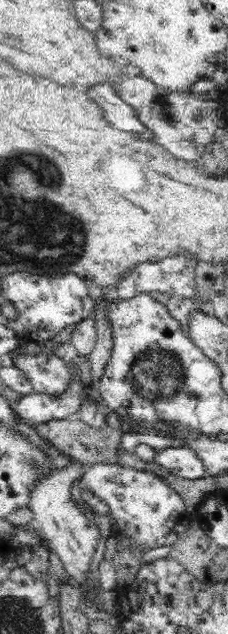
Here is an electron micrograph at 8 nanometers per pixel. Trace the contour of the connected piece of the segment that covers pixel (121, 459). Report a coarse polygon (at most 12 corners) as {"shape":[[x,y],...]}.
{"shape":[[80,417],[39,423],[36,430],[84,467],[139,470],[138,450],[122,433],[94,430]]}

